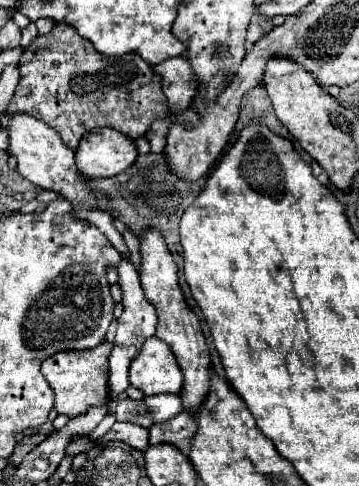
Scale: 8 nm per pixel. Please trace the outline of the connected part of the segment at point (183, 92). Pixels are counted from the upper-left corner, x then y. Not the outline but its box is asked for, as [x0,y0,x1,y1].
[153,56,197,114]

